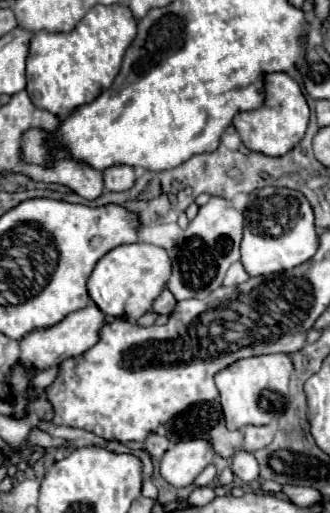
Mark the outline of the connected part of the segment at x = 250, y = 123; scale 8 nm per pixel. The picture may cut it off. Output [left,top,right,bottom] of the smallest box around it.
[233,73,309,157]

